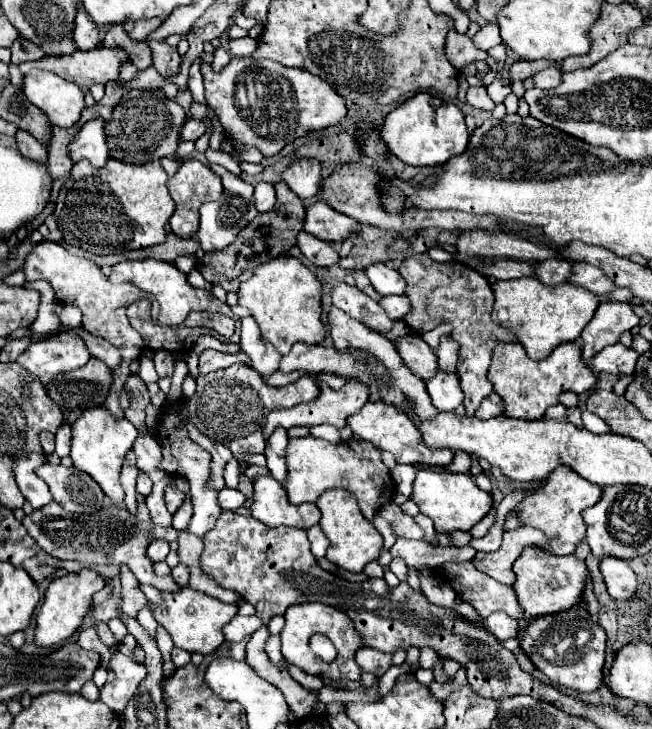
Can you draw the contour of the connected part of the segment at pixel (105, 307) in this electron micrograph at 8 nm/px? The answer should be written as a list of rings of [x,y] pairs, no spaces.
[[[52,241],[36,243],[32,247],[32,251],[28,253],[22,271],[24,271],[28,281],[38,281],[38,279],[48,281],[60,303],[80,307],[82,327],[86,331],[90,331],[92,335],[100,335],[100,337],[108,339],[116,349],[120,349],[122,363],[120,363],[120,367],[116,367],[112,371],[112,387],[110,387],[110,393],[108,393],[108,399],[104,401],[104,405],[114,413],[114,417],[124,417],[124,411],[120,407],[120,393],[122,393],[122,387],[128,379],[128,373],[130,373],[128,367],[130,367],[132,359],[142,353],[142,337],[138,331],[132,331],[132,325],[126,317],[126,307],[130,303],[134,303],[136,299],[144,297],[146,293],[142,293],[138,287],[132,287],[128,283],[122,283],[122,285],[110,283],[104,277],[104,273],[90,259],[76,257],[76,255],[68,253],[62,245],[52,243]]]

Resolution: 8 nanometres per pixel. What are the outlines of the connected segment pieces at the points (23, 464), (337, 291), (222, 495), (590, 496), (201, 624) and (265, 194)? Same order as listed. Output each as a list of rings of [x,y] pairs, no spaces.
[[[30,455],[28,459],[20,459],[14,465],[14,473],[16,473],[16,483],[24,495],[24,499],[34,507],[34,509],[42,509],[48,503],[52,503],[52,495],[48,485],[34,473],[36,467],[40,467],[44,463],[42,455]]]
[[[346,283],[336,285],[332,291],[332,301],[334,307],[342,309],[352,319],[360,321],[368,329],[378,331],[382,335],[386,335],[394,325],[394,321],[386,315],[386,311],[376,301],[372,301],[366,293],[362,293],[358,287],[350,287]]]
[[[222,489],[220,493],[218,493],[218,505],[222,507],[222,509],[232,509],[232,511],[236,511],[238,507],[242,507],[244,505],[244,501],[246,501],[246,497],[238,491],[238,489]]]
[[[556,467],[540,489],[520,489],[520,491],[524,491],[524,499],[514,507],[520,525],[540,529],[548,537],[550,543],[544,547],[544,551],[554,555],[574,553],[576,545],[586,537],[582,511],[586,507],[592,507],[592,503],[600,499],[600,487],[588,483],[586,479],[576,475],[570,467]]]
[[[182,587],[178,591],[162,591],[162,605],[156,603],[148,603],[148,607],[152,609],[158,625],[162,629],[166,629],[172,635],[174,647],[184,649],[188,653],[214,653],[222,643],[224,643],[224,635],[222,635],[222,627],[238,613],[236,605],[228,605],[222,603],[206,593],[194,591],[190,587]]]
[[[258,183],[258,185],[256,185],[254,199],[256,199],[256,209],[258,209],[260,213],[272,211],[272,207],[274,207],[274,203],[276,203],[274,187],[272,187],[270,183]]]

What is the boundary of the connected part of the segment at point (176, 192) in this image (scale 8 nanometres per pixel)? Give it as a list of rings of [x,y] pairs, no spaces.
[[[188,159],[180,165],[178,173],[174,177],[168,179],[168,191],[176,203],[176,209],[170,217],[170,227],[172,227],[172,233],[178,235],[178,237],[192,237],[196,231],[198,231],[198,209],[200,205],[208,203],[208,201],[216,201],[220,195],[222,195],[222,183],[220,183],[220,177],[216,173],[212,173],[210,167],[202,165],[200,161],[194,161],[194,159]]]

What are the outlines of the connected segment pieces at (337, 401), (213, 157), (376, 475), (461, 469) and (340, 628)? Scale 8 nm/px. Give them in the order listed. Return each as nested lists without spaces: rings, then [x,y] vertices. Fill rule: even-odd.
[[[348,379],[346,385],[342,389],[338,389],[338,391],[334,391],[332,387],[328,387],[322,381],[318,381],[318,387],[320,387],[320,395],[312,403],[304,403],[304,405],[296,405],[296,407],[290,407],[290,409],[272,411],[268,415],[268,419],[266,419],[264,437],[268,439],[276,427],[290,429],[290,427],[298,427],[298,425],[314,427],[314,425],[328,423],[328,425],[334,425],[334,427],[342,429],[346,425],[346,417],[350,417],[352,413],[356,413],[368,401],[368,397],[370,397],[370,387],[366,383],[362,383],[362,381],[358,381],[358,379]]]
[[[208,148],[205,156],[210,164],[219,164],[235,175],[241,175],[243,173],[239,165],[235,160],[232,160],[233,158],[228,153],[224,153],[221,150],[214,151]]]
[[[312,435],[290,439],[286,447],[286,463],[288,477],[284,487],[292,505],[316,501],[324,491],[340,487],[356,495],[362,515],[372,521],[378,509],[392,497],[394,491],[392,485],[384,483],[384,477],[390,477],[390,471],[382,463],[380,451],[370,441],[358,441],[356,437],[342,443],[328,443]]]
[[[456,451],[454,453],[454,461],[446,467],[446,471],[450,471],[450,473],[468,473],[470,467],[472,467],[470,455],[464,453],[464,451]]]
[[[304,603],[304,605],[296,605],[296,607],[288,607],[288,611],[284,613],[286,617],[286,625],[280,631],[282,637],[282,655],[294,663],[296,667],[300,667],[302,671],[310,673],[310,675],[322,675],[328,679],[344,679],[344,681],[358,681],[362,671],[360,667],[354,663],[354,653],[364,645],[364,639],[360,637],[360,633],[356,631],[352,619],[348,615],[344,615],[344,611],[326,605],[326,603]],[[314,633],[322,633],[326,635],[338,649],[338,657],[332,663],[322,661],[320,657],[314,657],[312,649],[308,647],[308,639]]]

